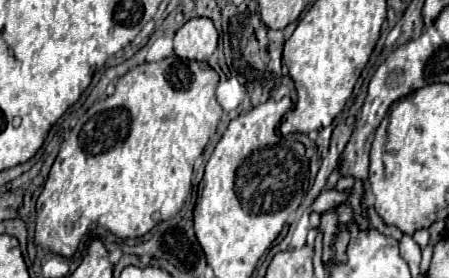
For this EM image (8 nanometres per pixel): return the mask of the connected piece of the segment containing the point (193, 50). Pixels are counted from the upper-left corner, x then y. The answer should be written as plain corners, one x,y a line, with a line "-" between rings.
191,19
175,35
175,55
193,61
209,59
217,49
219,33
211,19

